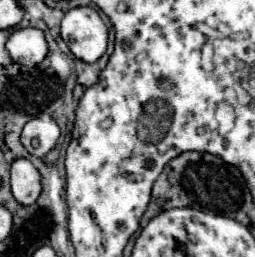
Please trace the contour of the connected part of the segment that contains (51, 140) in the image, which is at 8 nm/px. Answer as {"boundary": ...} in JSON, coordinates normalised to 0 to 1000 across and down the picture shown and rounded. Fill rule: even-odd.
{"boundary":[[[165,444],[165,451],[141,451],[125,459],[118,475],[94,482],[94,506],[86,506],[86,568],[125,599],[125,607],[180,607],[227,553],[235,537],[235,498],[227,482]]]}

